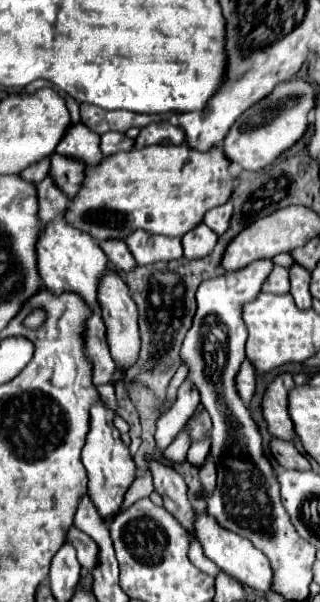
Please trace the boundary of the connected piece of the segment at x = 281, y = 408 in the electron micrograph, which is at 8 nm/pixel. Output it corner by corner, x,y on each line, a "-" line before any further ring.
281,372
265,390
265,396
261,400
263,408
263,418
267,422
269,434
283,438
283,440
293,440
293,422
289,418
289,408
287,408
287,396
289,390
293,388
293,374
291,372

